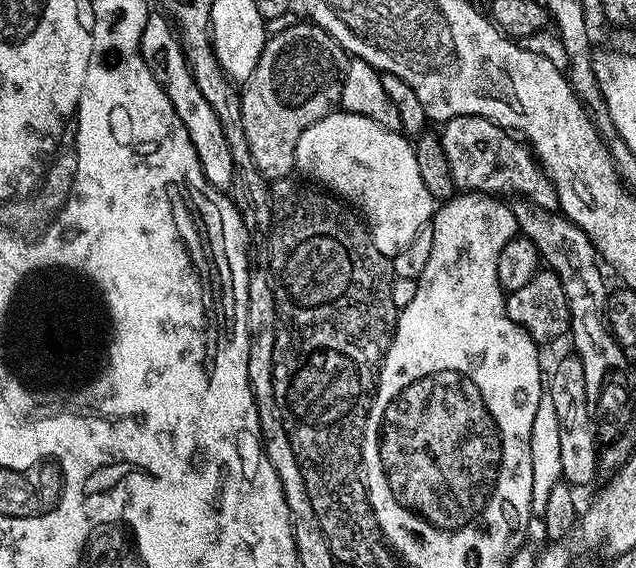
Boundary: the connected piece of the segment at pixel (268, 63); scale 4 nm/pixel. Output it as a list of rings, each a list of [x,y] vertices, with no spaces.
[[[304,21],[279,31],[266,41],[263,56],[259,56],[259,64],[255,64],[255,72],[251,72],[240,91],[243,132],[247,132],[247,144],[251,144],[251,160],[255,160],[255,168],[259,168],[266,180],[285,180],[292,175],[289,173],[294,173],[297,164],[295,144],[299,144],[299,136],[341,100],[341,81],[345,78],[347,65],[345,49],[326,30],[314,26],[312,21]]]

